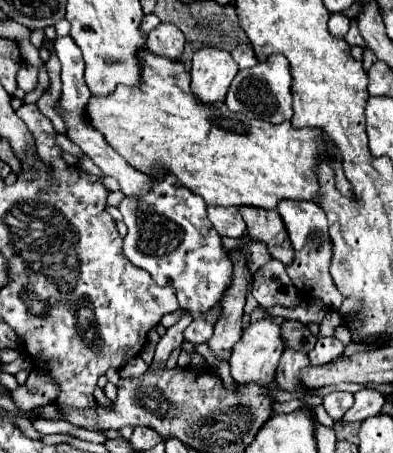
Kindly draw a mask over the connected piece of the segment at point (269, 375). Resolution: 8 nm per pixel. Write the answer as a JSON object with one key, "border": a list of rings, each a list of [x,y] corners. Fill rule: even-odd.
{"border":[[[261,319],[261,321],[251,321],[251,325],[243,331],[241,341],[233,347],[229,365],[231,365],[231,375],[235,379],[237,385],[249,385],[249,383],[257,383],[257,385],[271,385],[275,381],[275,373],[283,355],[283,339],[279,337],[279,325],[271,323],[269,319]]]}

